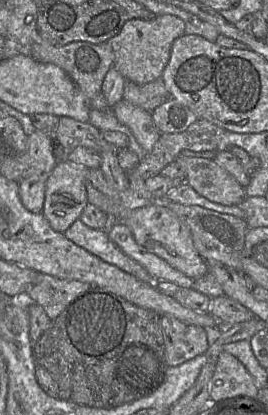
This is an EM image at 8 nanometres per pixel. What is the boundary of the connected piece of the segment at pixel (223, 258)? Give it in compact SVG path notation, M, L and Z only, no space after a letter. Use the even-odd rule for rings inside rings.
M165 197L155 200L153 204L168 208L188 225L195 249L206 262L207 260L215 260L235 269L237 272L243 273L242 257L245 237L250 229L245 220L200 206L182 205Z

